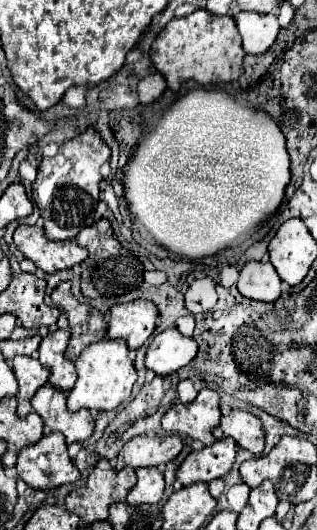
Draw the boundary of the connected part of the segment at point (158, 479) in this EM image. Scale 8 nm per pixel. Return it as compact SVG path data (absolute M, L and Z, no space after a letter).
M142 467L142 469L136 469L136 475L138 475L138 483L128 493L126 503L132 507L144 505L144 503L148 503L148 505L158 503L162 499L162 493L164 493L162 473L156 467Z

